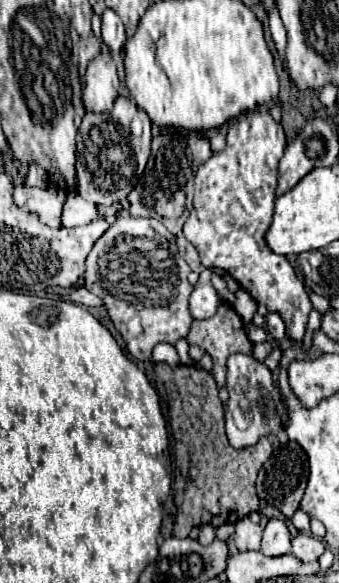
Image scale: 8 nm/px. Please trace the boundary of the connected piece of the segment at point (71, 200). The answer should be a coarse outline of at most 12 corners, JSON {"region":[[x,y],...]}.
{"region":[[68,194],[62,226],[74,228],[96,218],[96,206],[80,194]]}

